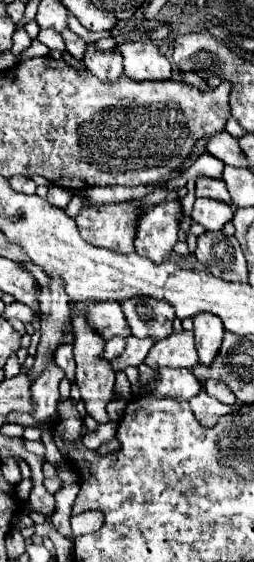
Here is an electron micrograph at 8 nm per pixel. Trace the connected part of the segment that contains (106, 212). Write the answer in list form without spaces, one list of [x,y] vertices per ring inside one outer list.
[[[156,189],[154,193],[144,197],[142,201],[126,201],[126,203],[112,203],[112,205],[86,205],[82,209],[82,213],[76,217],[76,225],[78,225],[78,231],[86,243],[90,243],[94,247],[118,251],[118,253],[130,253],[130,251],[134,251],[132,241],[136,235],[136,219],[138,219],[140,207],[144,203],[156,205],[156,203],[166,201],[166,199],[176,199],[176,191]]]

